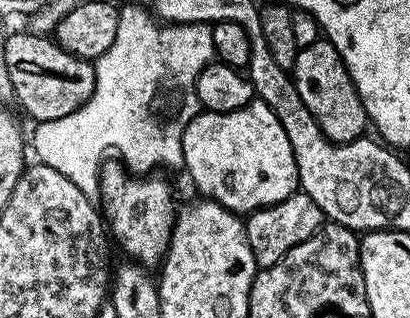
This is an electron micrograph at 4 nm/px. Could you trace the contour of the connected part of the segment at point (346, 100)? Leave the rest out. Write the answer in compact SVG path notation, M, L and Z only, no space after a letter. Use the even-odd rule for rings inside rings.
M318 37L311 45L300 48L291 74L299 101L303 101L311 117L315 117L325 138L335 144L350 143L366 134L370 126L367 109L363 109L355 81L351 81L351 73L347 73L347 65L343 57L339 57L339 49L335 49L333 42Z

